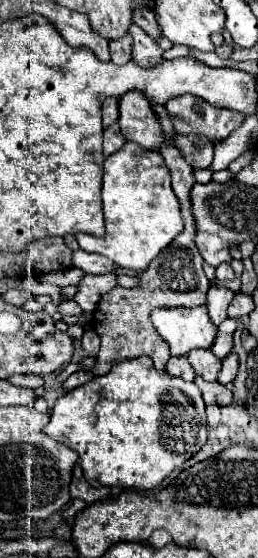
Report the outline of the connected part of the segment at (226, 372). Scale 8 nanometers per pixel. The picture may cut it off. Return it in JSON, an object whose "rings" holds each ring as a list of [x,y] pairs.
{"rings":[[[231,352],[225,360],[223,360],[223,368],[221,368],[221,374],[219,374],[219,382],[221,384],[229,384],[235,380],[237,376],[237,370],[239,370],[239,356],[235,352]]]}

